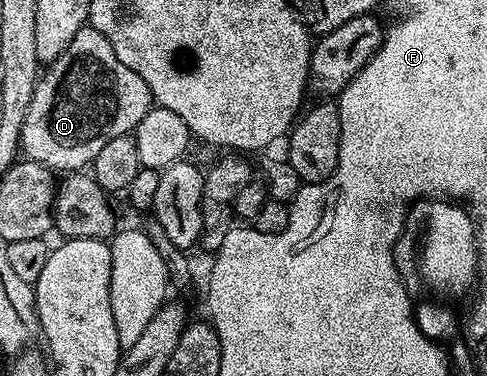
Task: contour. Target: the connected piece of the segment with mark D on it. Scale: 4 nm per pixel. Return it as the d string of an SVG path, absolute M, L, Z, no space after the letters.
M84 27L73 35L73 43L42 70L35 83L33 103L29 103L21 127L22 156L52 171L82 170L94 162L97 151L109 139L134 131L151 108L153 98L145 79L117 59L101 31Z

